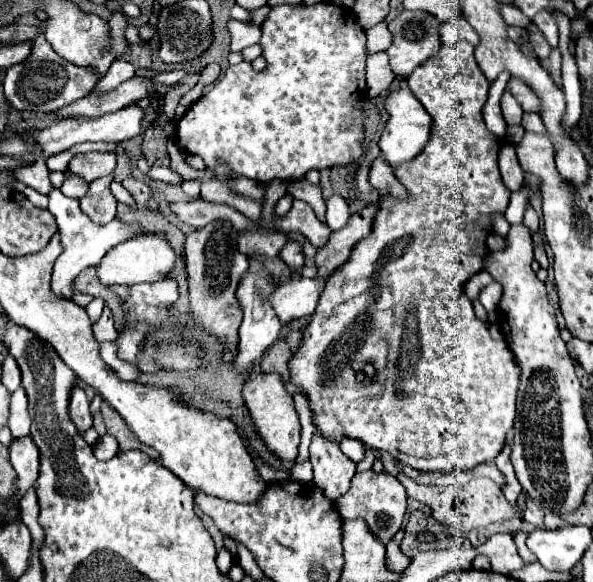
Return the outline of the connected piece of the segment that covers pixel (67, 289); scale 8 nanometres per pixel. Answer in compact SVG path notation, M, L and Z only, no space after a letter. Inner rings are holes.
M53 189L49 193L49 211L53 213L53 217L57 219L57 227L59 227L59 233L61 233L61 241L63 241L63 253L57 257L55 261L55 267L53 267L53 277L51 277L51 291L61 297L61 299L71 299L73 297L73 289L71 289L71 283L73 279L89 265L95 265L103 259L103 255L127 241L129 237L137 237L141 235L143 231L139 227L129 227L117 219L113 219L111 223L107 225L95 225L91 219L87 219L87 215L79 209L79 201L77 199L71 199L67 195L63 195L59 189Z

